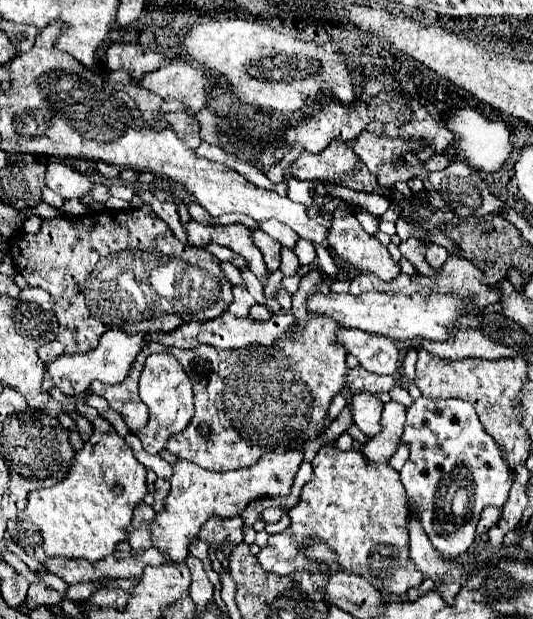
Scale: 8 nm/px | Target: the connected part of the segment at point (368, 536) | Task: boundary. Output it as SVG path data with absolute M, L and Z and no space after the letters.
M335 445L321 447L315 459L311 461L311 465L313 465L313 477L303 487L299 503L289 511L289 517L291 517L289 529L285 529L283 533L271 535L267 547L261 549L257 555L263 569L267 573L277 573L277 575L289 575L293 571L303 571L303 569L305 571L317 569L315 561L299 553L297 547L305 545L303 543L305 537L319 537L339 555L337 561L343 571L351 571L365 577L375 587L381 587L381 591L405 595L411 587L419 587L423 581L423 573L411 563L407 553L405 524L409 507L407 507L407 495L399 479L399 473L389 463L367 461L361 451L355 451L355 449L341 451Z

